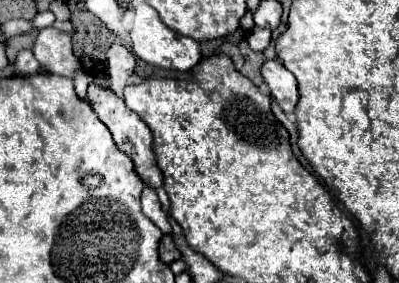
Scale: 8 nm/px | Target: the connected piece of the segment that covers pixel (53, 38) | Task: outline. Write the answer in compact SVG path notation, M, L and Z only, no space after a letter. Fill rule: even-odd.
M56 27L38 31L32 53L42 63L42 67L48 69L48 73L76 77L76 73L80 71L80 59L72 53L70 35L58 31Z

